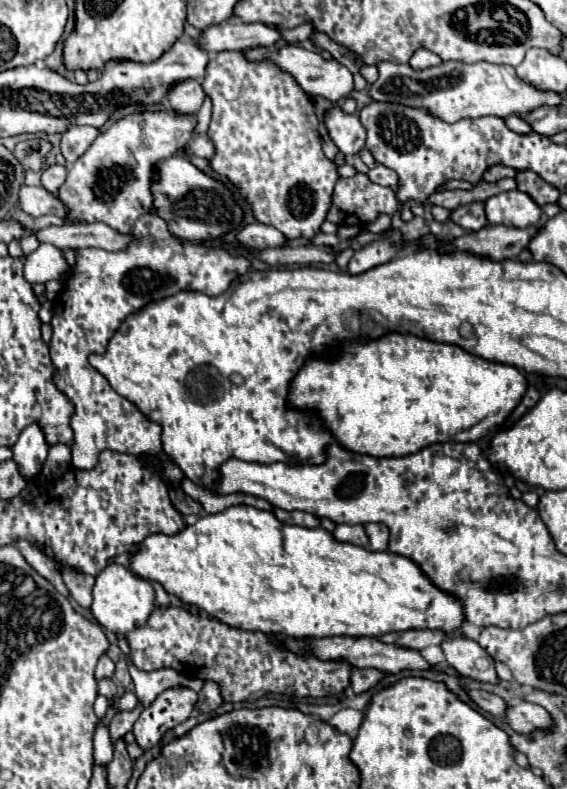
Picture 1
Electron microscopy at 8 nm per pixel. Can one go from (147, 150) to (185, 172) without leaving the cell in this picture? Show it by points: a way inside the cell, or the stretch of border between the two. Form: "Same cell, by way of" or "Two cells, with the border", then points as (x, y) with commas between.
Two cells, with the border (152, 212), (154, 199), (150, 188), (151, 183), (154, 183), (154, 166), (158, 162), (163, 162), (163, 159), (181, 155)

